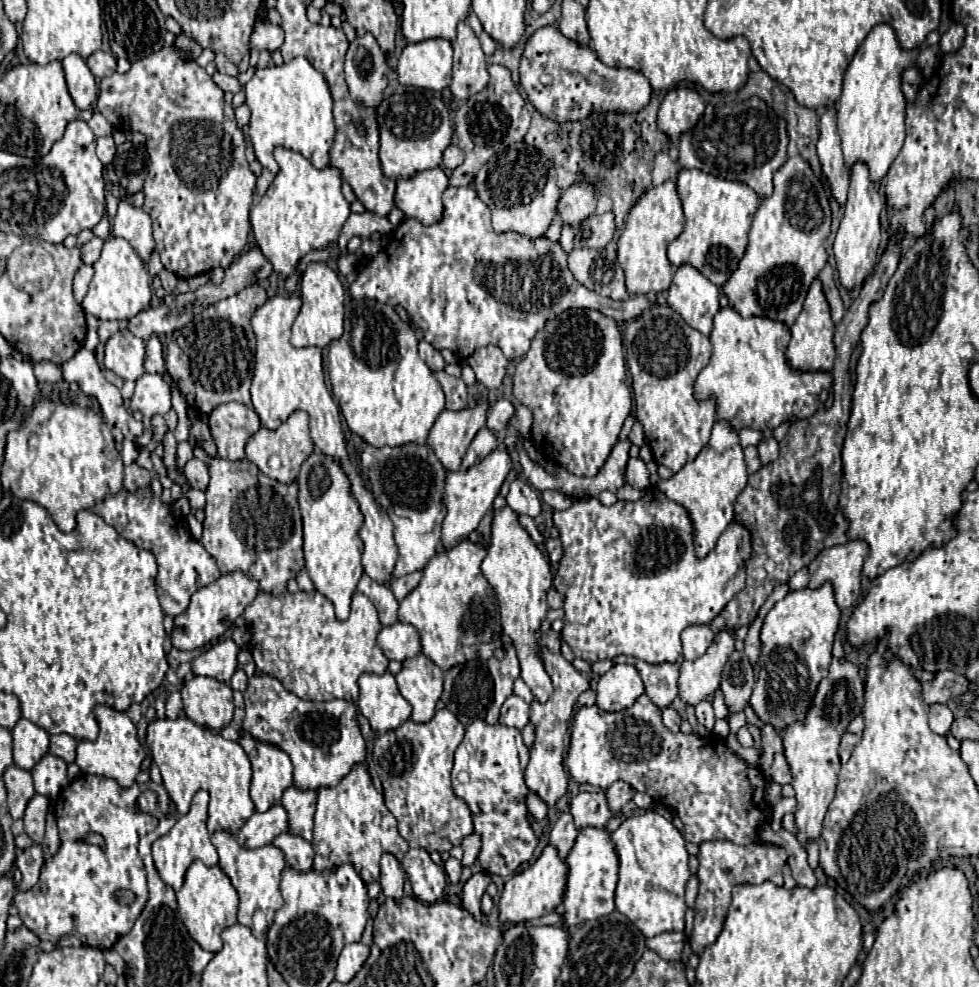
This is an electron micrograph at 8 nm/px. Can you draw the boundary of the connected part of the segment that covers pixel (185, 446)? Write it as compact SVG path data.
M178 442L178 446L176 446L176 466L182 468L192 456L194 456L192 446L188 442Z

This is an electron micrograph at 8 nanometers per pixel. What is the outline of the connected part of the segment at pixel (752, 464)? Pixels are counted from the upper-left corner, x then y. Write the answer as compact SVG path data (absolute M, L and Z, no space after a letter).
M748 446L748 448L744 450L744 454L746 454L746 464L748 464L748 474L754 474L754 472L762 466L756 446Z

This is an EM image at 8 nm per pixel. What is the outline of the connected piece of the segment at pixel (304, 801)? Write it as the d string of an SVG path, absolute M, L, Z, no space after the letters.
M292 784L282 794L282 806L288 812L290 832L294 832L294 834L311 842L314 828L314 808L316 808L316 790L300 790Z

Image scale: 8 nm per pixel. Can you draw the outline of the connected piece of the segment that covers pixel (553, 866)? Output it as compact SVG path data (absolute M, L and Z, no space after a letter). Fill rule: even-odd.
M550 844L542 850L540 858L528 866L526 870L514 874L506 880L498 908L500 908L500 922L514 924L522 920L536 920L548 912L552 912L558 904L562 904L562 896L566 892L566 860L558 856L558 850Z

